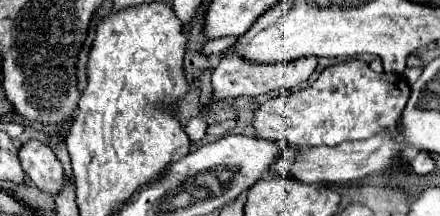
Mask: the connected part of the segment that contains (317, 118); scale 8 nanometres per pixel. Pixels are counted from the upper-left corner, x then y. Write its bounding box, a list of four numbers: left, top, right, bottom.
[252,58,410,146]

